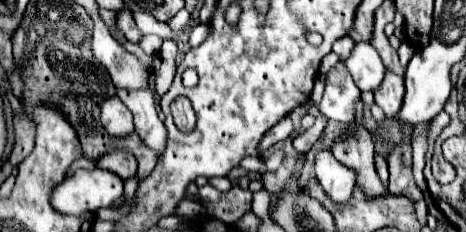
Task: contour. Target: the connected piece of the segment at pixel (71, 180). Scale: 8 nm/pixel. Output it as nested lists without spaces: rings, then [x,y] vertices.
[[[79,168],[53,186],[49,200],[59,214],[83,216],[85,212],[95,212],[101,206],[109,206],[113,200],[111,196],[119,194],[119,186],[119,176],[109,170]]]

